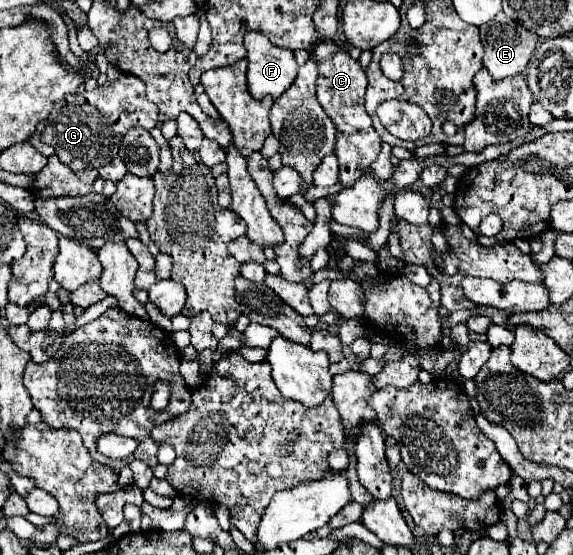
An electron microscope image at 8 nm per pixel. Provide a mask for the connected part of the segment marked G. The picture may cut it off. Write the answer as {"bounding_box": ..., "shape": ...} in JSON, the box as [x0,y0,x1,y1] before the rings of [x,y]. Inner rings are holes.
{"bounding_box":[41,74,158,170],"shape":[[[121,74],[115,82],[55,102],[41,140],[51,144],[59,160],[71,170],[99,168],[117,156],[119,142],[129,128],[139,126],[150,131],[158,122],[158,108],[147,100],[145,84],[131,74]]]}

